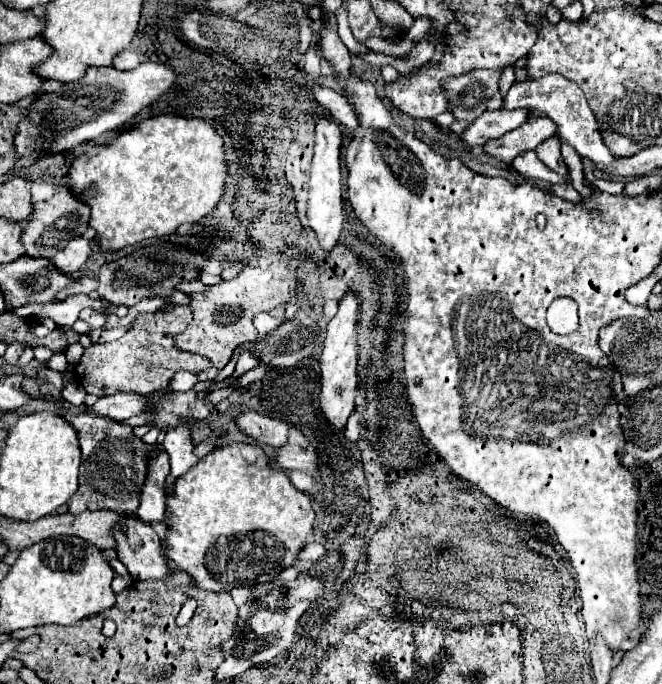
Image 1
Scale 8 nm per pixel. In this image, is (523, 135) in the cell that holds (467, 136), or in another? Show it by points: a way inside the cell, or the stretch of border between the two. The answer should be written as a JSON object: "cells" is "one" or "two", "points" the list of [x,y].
{"cells":"two","points":[[484,145],[488,140],[499,138],[506,134],[506,132],[514,131],[530,117]]}

